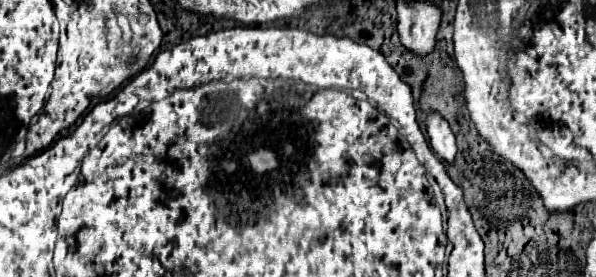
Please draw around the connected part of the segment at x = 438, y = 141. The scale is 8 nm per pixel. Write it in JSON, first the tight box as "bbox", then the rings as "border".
{"bbox":[426,112,456,164],"border":[[[430,112],[426,114],[426,124],[428,124],[428,134],[430,134],[430,144],[434,148],[434,152],[448,164],[454,164],[454,156],[456,156],[456,142],[454,142],[454,134],[448,126],[448,122],[436,114]]]}

